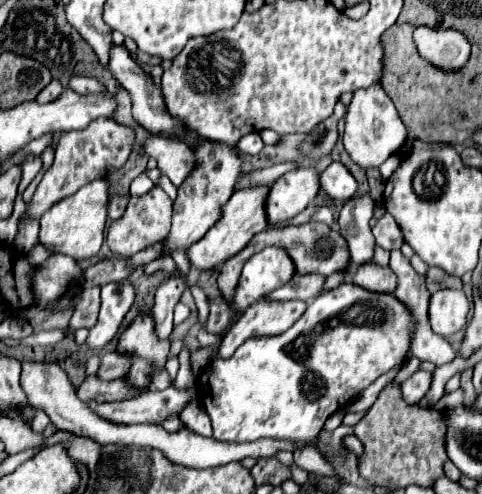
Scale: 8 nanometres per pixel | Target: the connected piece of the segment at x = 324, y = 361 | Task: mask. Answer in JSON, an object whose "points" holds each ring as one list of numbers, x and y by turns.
{"points":[[342,283,318,295,286,333,276,337,252,337,242,343,230,359,212,359,200,375,200,401,212,419,214,439,240,443,266,437,290,441,308,441,316,437,332,413,344,409,382,373,406,359,412,325,410,313,394,295,370,293,354,283]]}

